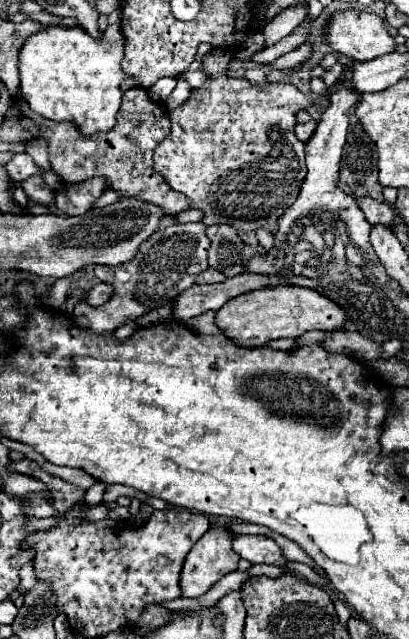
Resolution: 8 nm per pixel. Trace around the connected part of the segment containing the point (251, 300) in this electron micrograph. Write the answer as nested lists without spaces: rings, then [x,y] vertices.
[[[279,286],[247,292],[239,298],[233,298],[231,302],[225,302],[225,306],[215,312],[215,324],[221,330],[221,334],[231,338],[231,342],[235,342],[237,346],[247,348],[259,348],[279,338],[303,336],[309,330],[339,330],[343,328],[345,320],[345,310],[339,310],[339,306],[333,300],[321,296],[311,288],[301,286]]]

